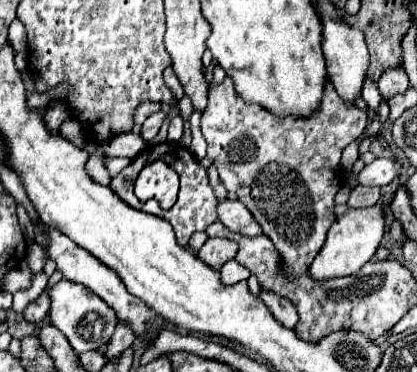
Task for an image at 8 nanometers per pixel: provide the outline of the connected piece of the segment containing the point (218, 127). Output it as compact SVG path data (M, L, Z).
M231 77L209 89L209 105L201 117L201 133L207 141L207 157L219 169L219 177L227 191L237 193L237 199L251 211L263 233L275 243L283 257L283 267L291 275L307 271L315 255L325 243L325 235L335 221L333 197L341 189L339 159L343 149L359 139L367 125L367 115L359 107L347 107L337 95L333 83L325 85L325 95L319 111L309 119L285 117L279 119L259 105L247 105L235 91Z

